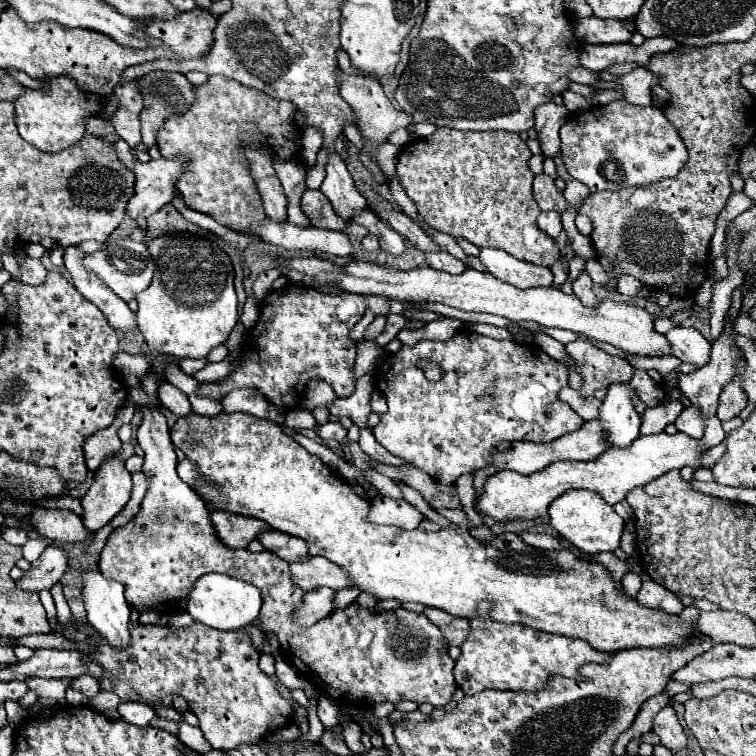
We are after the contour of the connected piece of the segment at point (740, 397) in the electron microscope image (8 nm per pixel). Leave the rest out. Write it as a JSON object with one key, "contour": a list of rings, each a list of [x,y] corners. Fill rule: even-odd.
{"contour":[[[736,376],[736,378],[724,388],[724,392],[720,394],[718,412],[716,412],[716,414],[718,414],[718,418],[720,418],[722,422],[726,422],[726,420],[738,416],[740,410],[746,406],[746,402],[748,402],[748,398],[746,398],[744,390],[740,388],[740,378]]]}

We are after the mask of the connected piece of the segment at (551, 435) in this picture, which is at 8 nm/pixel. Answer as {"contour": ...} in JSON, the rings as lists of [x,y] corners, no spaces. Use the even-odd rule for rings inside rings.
{"contour":[[[456,332],[450,340],[434,342],[420,340],[414,348],[400,348],[400,352],[388,356],[380,366],[376,388],[388,402],[388,412],[382,414],[380,422],[372,428],[376,440],[392,454],[400,456],[408,464],[420,468],[440,484],[452,484],[458,476],[468,470],[478,470],[488,464],[488,458],[496,452],[498,442],[550,442],[568,432],[578,430],[584,420],[558,398],[560,388],[568,386],[568,370],[558,360],[534,346],[494,340],[476,332]],[[420,358],[438,362],[444,368],[444,376],[438,382],[430,382],[424,372],[416,366]]]}

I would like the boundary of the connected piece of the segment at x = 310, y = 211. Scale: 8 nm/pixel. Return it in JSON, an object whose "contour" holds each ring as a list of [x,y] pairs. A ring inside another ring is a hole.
{"contour":[[[306,190],[300,198],[300,208],[312,222],[312,226],[322,230],[342,230],[346,220],[342,220],[330,206],[328,198],[320,190]]]}

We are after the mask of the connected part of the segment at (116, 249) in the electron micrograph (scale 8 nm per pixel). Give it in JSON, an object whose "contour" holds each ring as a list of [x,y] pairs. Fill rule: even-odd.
{"contour":[[[122,240],[120,246],[108,244],[104,250],[98,250],[94,254],[86,256],[84,264],[104,284],[108,284],[112,288],[112,292],[118,294],[124,302],[130,302],[132,298],[136,298],[138,292],[146,290],[150,286],[152,274],[154,274],[154,260],[152,260],[146,244],[144,242],[134,242],[134,240]]]}

